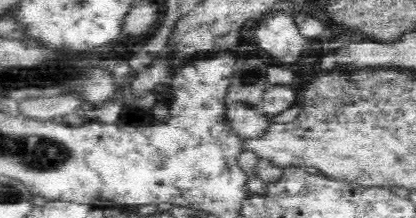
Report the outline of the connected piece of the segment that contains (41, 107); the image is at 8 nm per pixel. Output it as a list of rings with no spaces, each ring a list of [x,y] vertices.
[[[74,96],[27,97],[18,100],[18,110],[27,116],[45,120],[73,113],[73,108],[80,104],[80,100]]]

